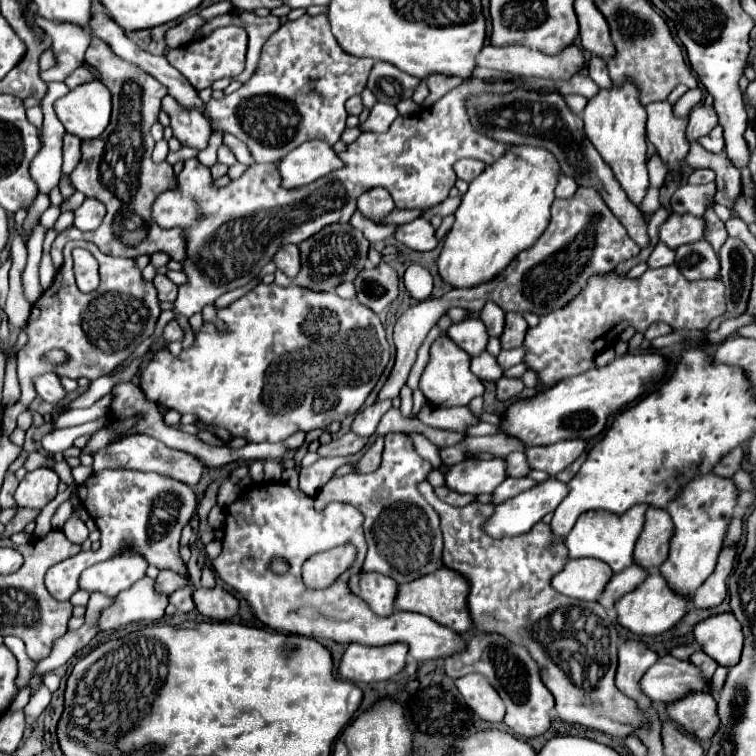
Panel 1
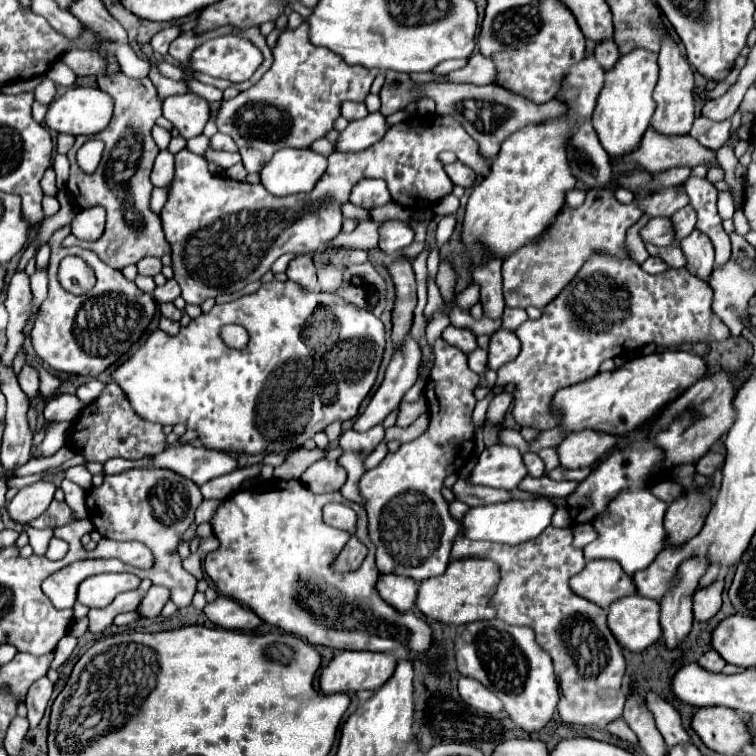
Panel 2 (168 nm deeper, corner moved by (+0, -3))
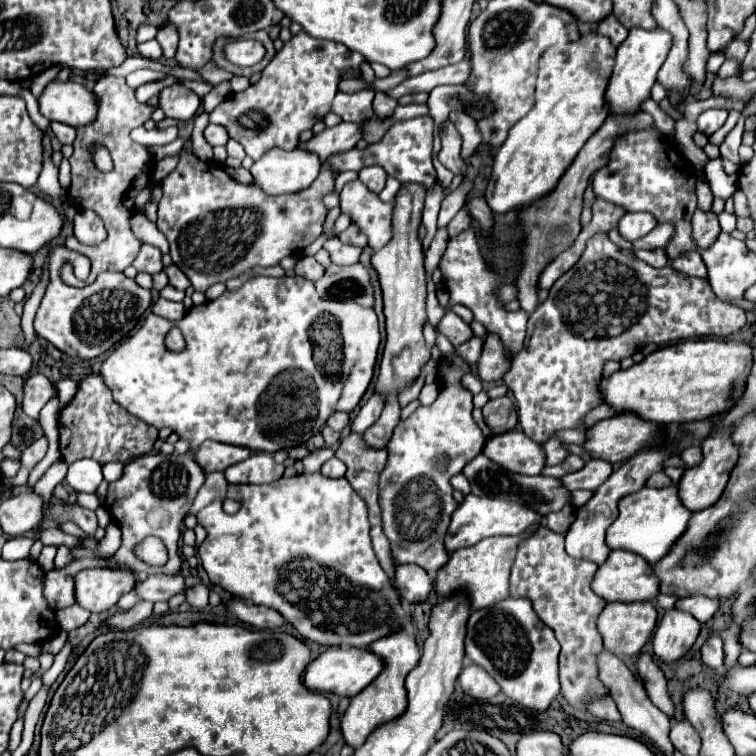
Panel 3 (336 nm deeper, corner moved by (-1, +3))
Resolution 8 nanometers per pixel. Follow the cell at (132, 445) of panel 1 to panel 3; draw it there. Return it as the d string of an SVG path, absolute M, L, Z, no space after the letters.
M204 442L200 450L194 454L200 466L204 466L206 472L216 472L216 470L226 470L232 464L238 464L246 460L252 454L250 448L242 446L232 446L232 444L222 444L222 442Z

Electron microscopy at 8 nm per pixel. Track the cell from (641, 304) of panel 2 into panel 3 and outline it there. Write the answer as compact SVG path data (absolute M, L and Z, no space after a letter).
M596 234L588 240L582 258L550 288L548 298L530 314L528 334L520 354L512 360L504 376L504 384L514 392L518 402L518 422L528 438L538 444L548 442L558 430L578 430L584 416L604 404L600 392L602 364L608 360L620 362L634 356L646 344L674 344L678 340L698 336L730 336L746 324L742 308L718 300L708 280L684 276L674 268L652 268L638 260L630 250L622 250L608 240L606 234Z

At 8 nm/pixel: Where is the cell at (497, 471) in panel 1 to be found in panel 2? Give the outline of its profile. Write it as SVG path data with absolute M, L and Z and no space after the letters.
M493 444L479 454L477 464L467 476L467 482L489 488L513 490L525 476L527 468L523 466L521 452L513 446Z

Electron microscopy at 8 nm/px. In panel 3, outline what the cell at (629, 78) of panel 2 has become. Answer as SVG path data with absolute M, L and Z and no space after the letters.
M632 28L628 38L618 46L614 74L610 78L606 90L606 102L612 114L634 114L640 110L640 104L650 98L650 88L656 82L656 74L668 56L668 48L672 46L672 36L664 28L644 30Z

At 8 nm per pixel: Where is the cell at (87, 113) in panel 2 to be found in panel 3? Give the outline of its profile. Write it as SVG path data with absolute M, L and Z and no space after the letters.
M52 80L38 98L40 112L48 120L64 122L68 126L80 126L94 120L96 96L82 84L66 80Z

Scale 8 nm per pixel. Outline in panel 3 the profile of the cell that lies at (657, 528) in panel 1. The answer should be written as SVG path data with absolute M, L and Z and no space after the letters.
M720 426L718 430L714 430L702 442L704 460L698 466L692 466L692 468L684 470L684 476L682 476L680 484L678 484L678 488L680 488L680 498L682 498L682 502L684 502L684 506L688 510L704 510L722 496L722 492L726 488L726 482L730 478L730 472L738 462L738 448L736 448L736 444L732 440L732 432L734 432L734 426L730 426L730 428Z

